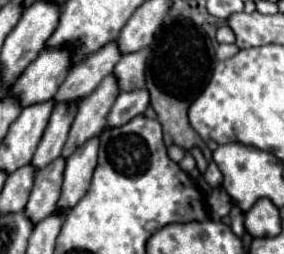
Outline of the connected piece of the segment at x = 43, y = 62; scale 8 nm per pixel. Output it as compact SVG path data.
M44 48L16 82L16 90L20 90L20 106L24 108L32 106L32 102L46 102L48 98L54 98L70 68L68 50Z

